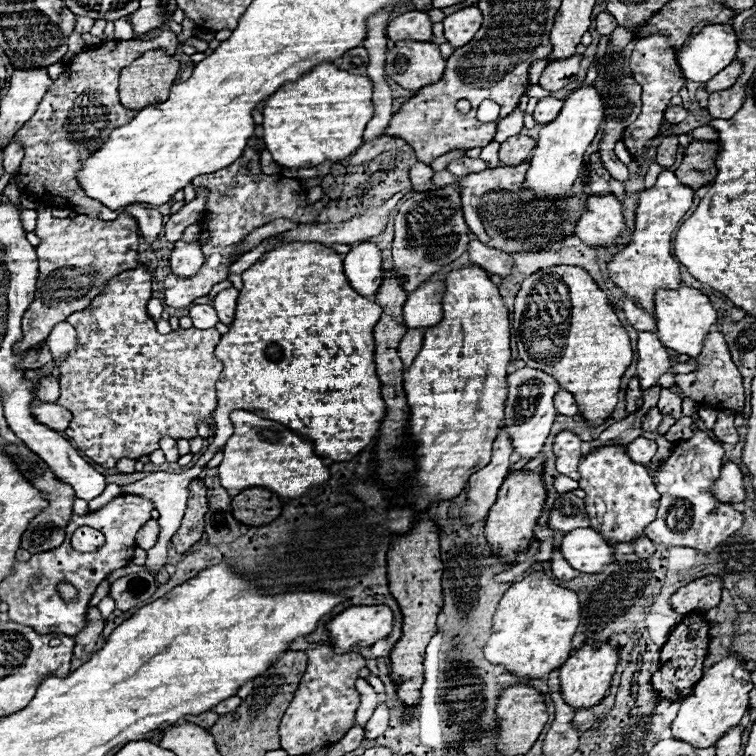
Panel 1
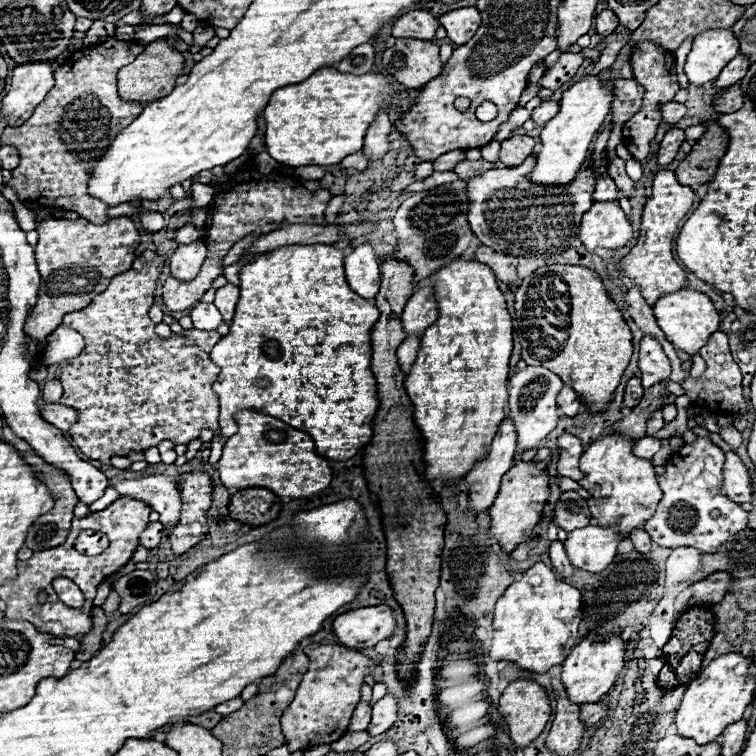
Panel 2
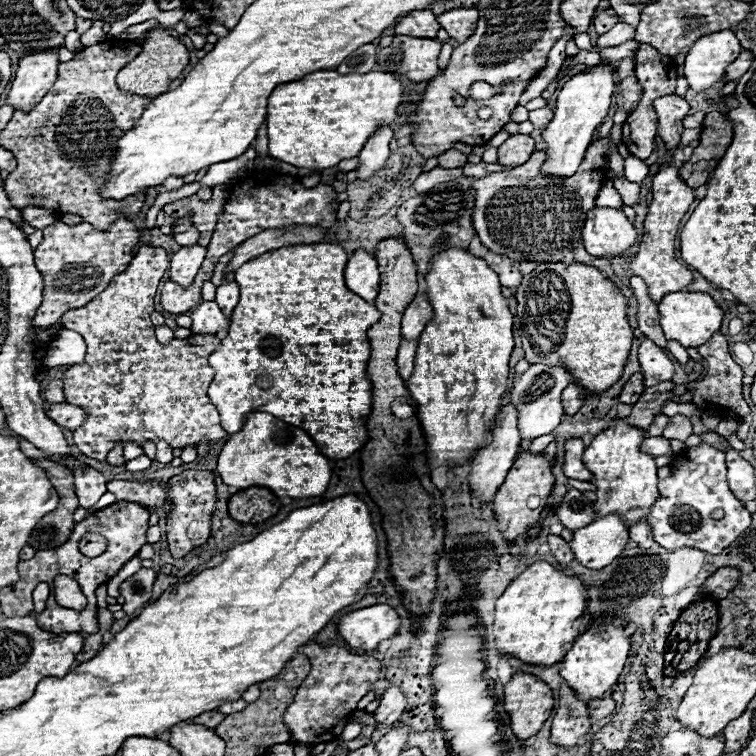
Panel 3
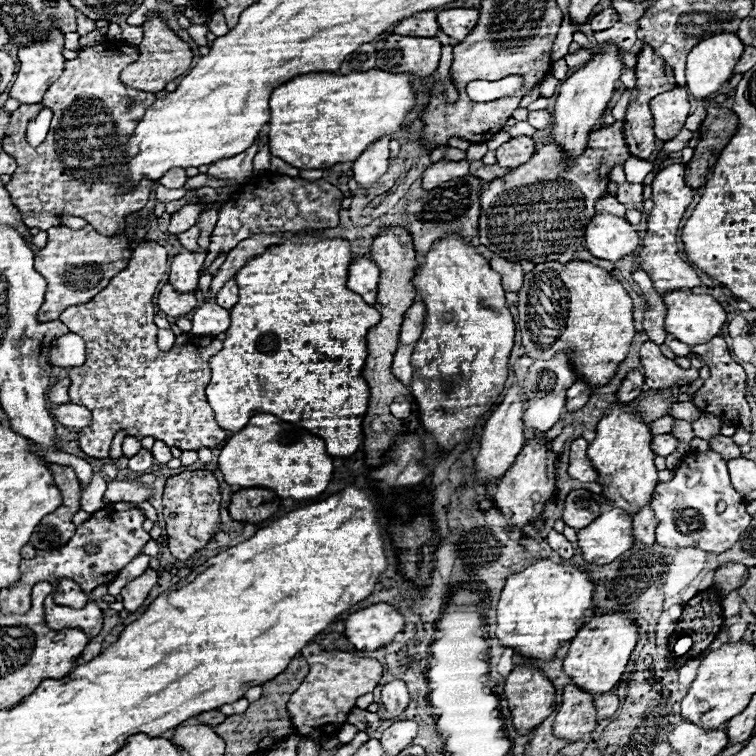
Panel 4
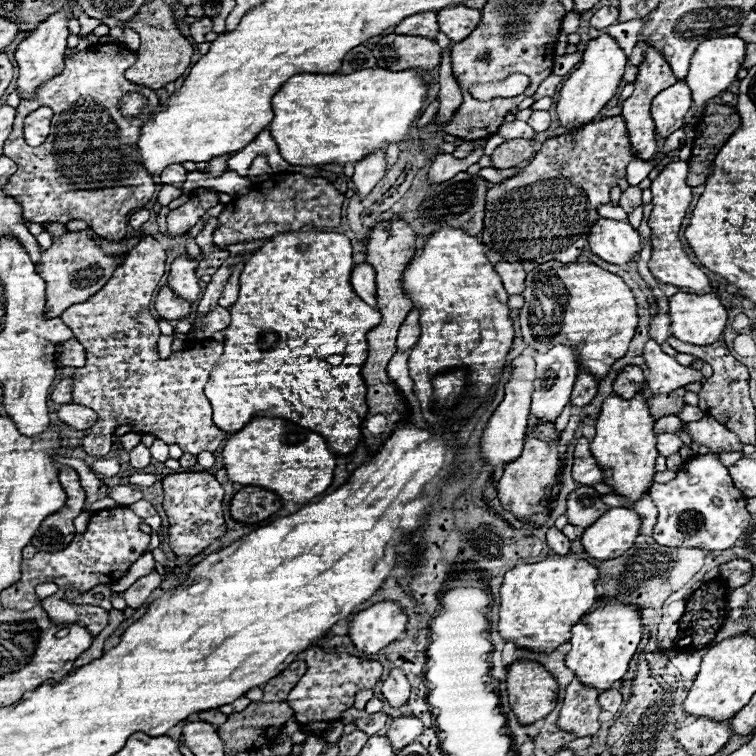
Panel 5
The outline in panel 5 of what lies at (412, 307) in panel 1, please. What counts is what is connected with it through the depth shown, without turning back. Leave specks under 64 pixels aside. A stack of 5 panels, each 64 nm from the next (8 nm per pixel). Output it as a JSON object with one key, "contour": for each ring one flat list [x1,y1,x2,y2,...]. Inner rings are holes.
{"contour":[[418,308,410,310,406,322,402,324,402,328,400,328,400,332,398,332,398,340,396,340,396,350,398,350,398,352,408,352,408,350,412,350,412,346,418,342,418,336,420,336,418,318,420,318,420,310,418,310]]}

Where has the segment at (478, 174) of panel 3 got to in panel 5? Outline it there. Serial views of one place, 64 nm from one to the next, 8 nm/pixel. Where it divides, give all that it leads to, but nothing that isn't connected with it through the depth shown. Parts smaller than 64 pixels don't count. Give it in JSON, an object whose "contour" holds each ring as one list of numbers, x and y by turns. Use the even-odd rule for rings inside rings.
{"contour":[[514,166,514,168,508,168,508,170,482,168,482,170,480,170,480,176,484,176,484,180,488,180,488,182,492,182,492,184,498,184,498,182,502,182,502,180,506,180,506,178,516,176,516,174,520,172,520,168,522,168,522,166]]}

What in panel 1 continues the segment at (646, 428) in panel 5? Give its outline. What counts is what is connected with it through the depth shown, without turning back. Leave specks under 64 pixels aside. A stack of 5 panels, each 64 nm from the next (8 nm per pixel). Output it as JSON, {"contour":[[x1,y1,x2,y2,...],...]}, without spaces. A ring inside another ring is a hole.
{"contour":[[608,444,594,448,580,462,580,488,586,492,586,508,590,516,590,526,600,528,612,544,632,542,644,532,644,528,656,518,656,508,660,492,650,476,650,470,644,464,632,462,626,454,626,446]]}

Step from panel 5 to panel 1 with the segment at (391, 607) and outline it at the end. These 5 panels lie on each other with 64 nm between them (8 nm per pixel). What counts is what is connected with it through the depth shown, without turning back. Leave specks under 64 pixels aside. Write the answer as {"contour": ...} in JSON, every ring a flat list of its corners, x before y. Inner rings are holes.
{"contour":[[350,606,328,622,328,632,336,652,354,652,386,638,392,622,388,606]]}

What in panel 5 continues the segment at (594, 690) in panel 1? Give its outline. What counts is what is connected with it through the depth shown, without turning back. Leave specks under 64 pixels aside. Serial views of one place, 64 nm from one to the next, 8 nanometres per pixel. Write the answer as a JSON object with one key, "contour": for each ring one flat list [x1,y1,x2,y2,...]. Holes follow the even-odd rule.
{"contour":[[616,598,598,604,596,610,584,614,578,624,572,626,572,650,566,654,568,668,584,680,584,684,594,686,598,690,608,690,614,682,622,680,628,662,636,654,636,648,642,640,642,618,640,608,630,602,620,602]]}

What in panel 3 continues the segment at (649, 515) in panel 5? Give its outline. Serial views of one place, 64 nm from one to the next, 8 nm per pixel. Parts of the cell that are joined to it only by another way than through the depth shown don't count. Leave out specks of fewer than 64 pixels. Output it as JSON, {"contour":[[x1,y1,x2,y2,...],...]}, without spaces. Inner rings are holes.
{"contour":[[642,518,640,524,634,524,630,528,630,540,634,540,640,548,650,548,654,544,654,538,652,538,652,528,648,524,648,518]]}

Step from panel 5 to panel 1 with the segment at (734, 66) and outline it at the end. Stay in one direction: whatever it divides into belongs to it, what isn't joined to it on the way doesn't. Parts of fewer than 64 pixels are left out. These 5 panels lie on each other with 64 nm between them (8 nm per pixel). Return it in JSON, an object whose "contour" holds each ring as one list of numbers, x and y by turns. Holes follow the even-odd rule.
{"contour":[[730,24,704,26,680,54,680,68,686,80,708,82,724,70,738,52,738,40]]}

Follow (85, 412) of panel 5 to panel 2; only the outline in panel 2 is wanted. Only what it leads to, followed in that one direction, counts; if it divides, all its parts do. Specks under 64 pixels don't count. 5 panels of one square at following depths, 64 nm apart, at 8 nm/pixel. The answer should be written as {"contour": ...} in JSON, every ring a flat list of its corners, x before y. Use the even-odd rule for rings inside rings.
{"contour":[[42,404,42,418,60,430,70,430,78,420,78,412,64,404]]}

